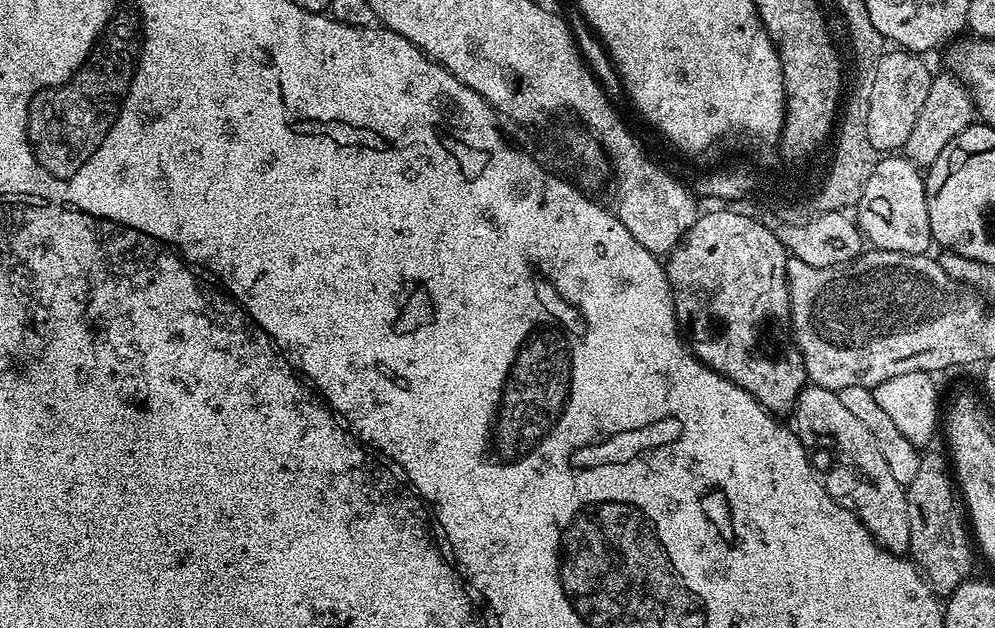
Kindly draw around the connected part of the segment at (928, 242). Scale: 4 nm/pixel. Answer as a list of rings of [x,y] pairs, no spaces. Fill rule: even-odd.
[[[884,154],[879,157],[874,166],[874,174],[870,174],[866,180],[865,189],[862,190],[861,198],[854,205],[854,219],[867,243],[872,244],[881,253],[885,252],[901,252],[902,254],[914,254],[915,256],[923,256],[929,251],[928,247],[933,247],[934,241],[932,239],[932,231],[930,230],[930,214],[928,213],[928,207],[926,206],[926,190],[924,189],[924,177],[925,173],[914,163],[909,160],[907,156],[903,154]]]

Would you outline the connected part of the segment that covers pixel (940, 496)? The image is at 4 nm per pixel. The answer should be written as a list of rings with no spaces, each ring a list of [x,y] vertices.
[[[926,452],[920,459],[918,474],[906,488],[907,510],[910,513],[910,550],[933,591],[940,596],[951,595],[953,590],[969,579],[974,562],[966,510],[949,470],[950,464],[945,455]]]

